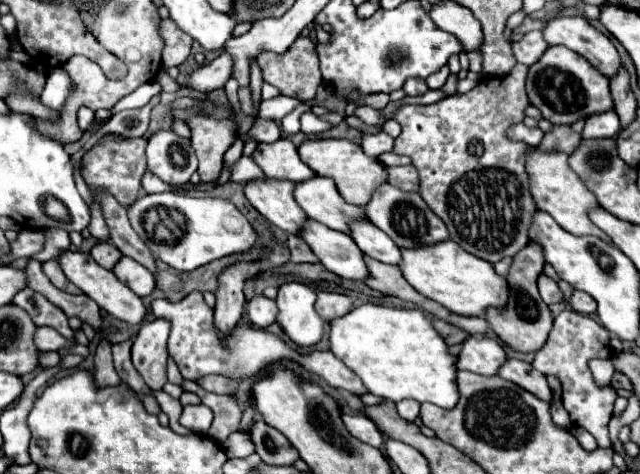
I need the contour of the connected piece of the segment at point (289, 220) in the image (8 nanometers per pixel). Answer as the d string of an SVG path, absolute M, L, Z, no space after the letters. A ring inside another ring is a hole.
M256 180L244 184L244 194L250 204L272 224L284 232L298 234L308 216L294 198L294 182L286 180Z

